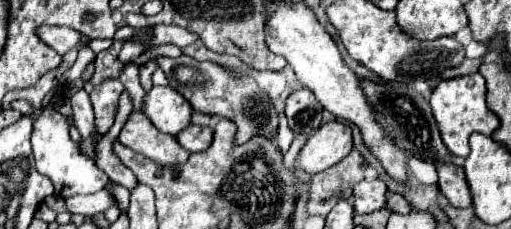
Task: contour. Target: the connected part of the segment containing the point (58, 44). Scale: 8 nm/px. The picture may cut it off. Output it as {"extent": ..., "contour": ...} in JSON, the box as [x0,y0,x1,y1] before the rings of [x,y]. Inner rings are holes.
{"extent":[36,27,84,55],"contour":[[[38,27],[36,29],[36,35],[48,45],[52,47],[54,51],[58,51],[60,55],[64,55],[68,49],[72,47],[78,47],[82,49],[84,45],[80,45],[80,33],[76,33],[74,29],[66,29],[66,27]]]}

